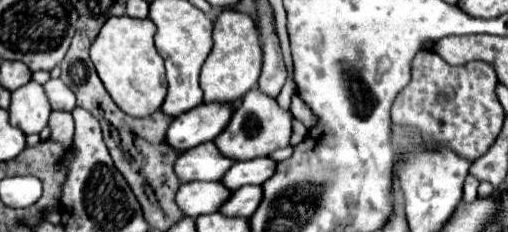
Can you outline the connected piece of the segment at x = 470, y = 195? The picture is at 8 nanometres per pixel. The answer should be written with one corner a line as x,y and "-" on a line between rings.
468,174
468,176
465,179
463,187
463,200
467,202
472,202
477,198
477,190
479,183
480,182
474,176

